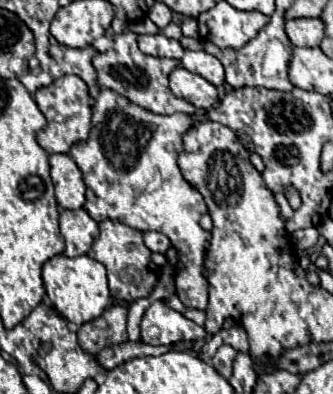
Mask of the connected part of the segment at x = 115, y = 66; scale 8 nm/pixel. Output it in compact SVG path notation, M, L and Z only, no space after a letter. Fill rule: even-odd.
M119 33L115 35L113 49L99 53L93 59L93 65L97 69L97 81L101 87L109 87L121 95L125 95L131 103L149 109L159 115L173 115L173 113L195 113L195 107L191 103L185 103L183 99L177 99L169 91L169 73L175 69L177 61L169 58L159 58L143 55L137 47L137 33Z

